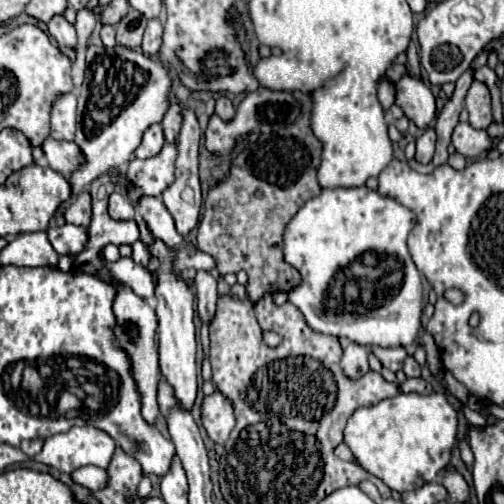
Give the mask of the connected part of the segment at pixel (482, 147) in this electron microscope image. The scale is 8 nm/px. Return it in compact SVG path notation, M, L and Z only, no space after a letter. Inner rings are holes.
M460 122L452 132L452 144L462 156L476 158L492 146L492 140L488 138L486 130L476 130L468 122Z

